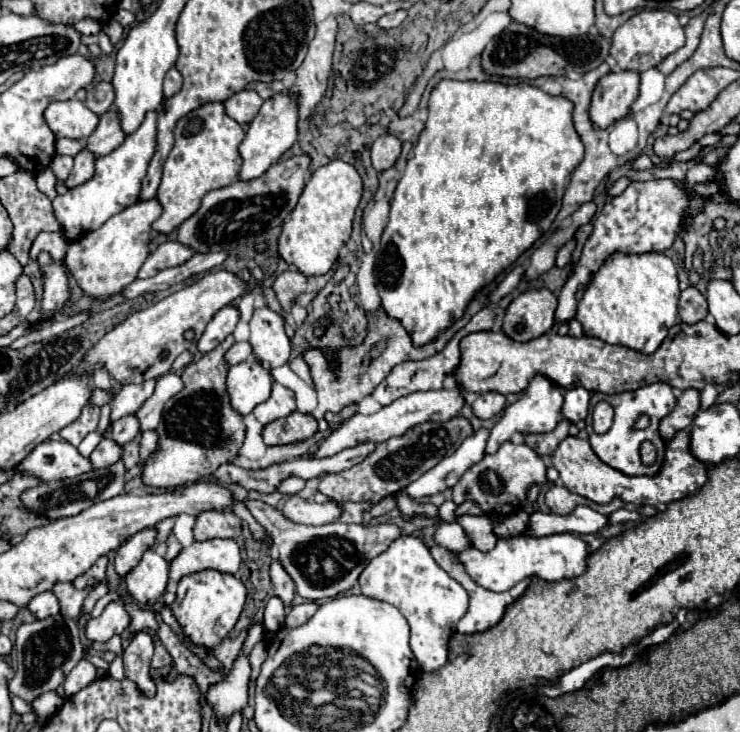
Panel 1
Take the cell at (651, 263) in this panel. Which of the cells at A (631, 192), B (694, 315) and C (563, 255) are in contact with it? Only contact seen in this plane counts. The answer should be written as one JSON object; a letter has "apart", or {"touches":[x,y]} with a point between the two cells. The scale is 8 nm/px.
{"A":{"touches":[602,265]},"B":{"touches":[677,306]},"C":"apart"}

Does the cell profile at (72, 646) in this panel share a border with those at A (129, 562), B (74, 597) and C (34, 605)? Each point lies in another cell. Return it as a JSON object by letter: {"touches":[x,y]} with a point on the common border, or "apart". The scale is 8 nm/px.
{"A":"apart","B":{"touches":[68,617]},"C":{"touches":[46,617]}}

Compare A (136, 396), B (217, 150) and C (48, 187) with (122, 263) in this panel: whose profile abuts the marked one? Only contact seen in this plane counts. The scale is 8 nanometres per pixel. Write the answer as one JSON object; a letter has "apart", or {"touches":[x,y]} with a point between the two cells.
{"A":"apart","B":{"touches":[160,213]},"C":"apart"}

